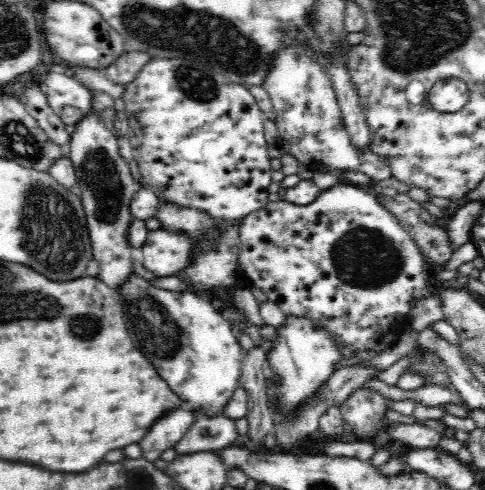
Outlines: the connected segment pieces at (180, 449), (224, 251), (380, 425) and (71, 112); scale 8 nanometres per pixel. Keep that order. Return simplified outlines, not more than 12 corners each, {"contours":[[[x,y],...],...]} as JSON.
{"contours":[[[196,418],[176,456],[220,452],[238,438],[238,420]],[[158,198],[160,230],[194,240],[176,276],[232,330],[248,316],[226,290],[252,288],[240,224]],[[358,388],[340,408],[360,440],[386,432],[388,400]],[[48,74],[48,106],[66,126],[92,110],[94,94],[76,78]]]}

